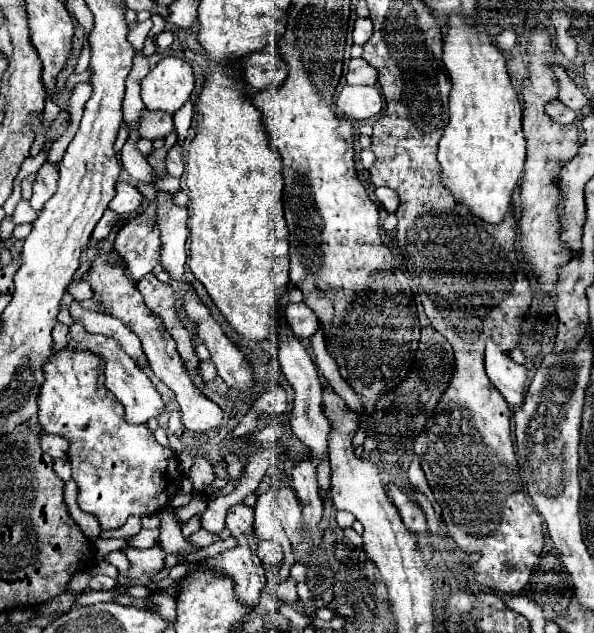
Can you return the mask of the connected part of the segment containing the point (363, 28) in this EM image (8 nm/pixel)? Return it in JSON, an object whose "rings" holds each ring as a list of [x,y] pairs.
{"rings":[[[358,17],[356,23],[354,23],[354,33],[352,35],[354,35],[356,45],[364,45],[372,37],[372,21]]]}

